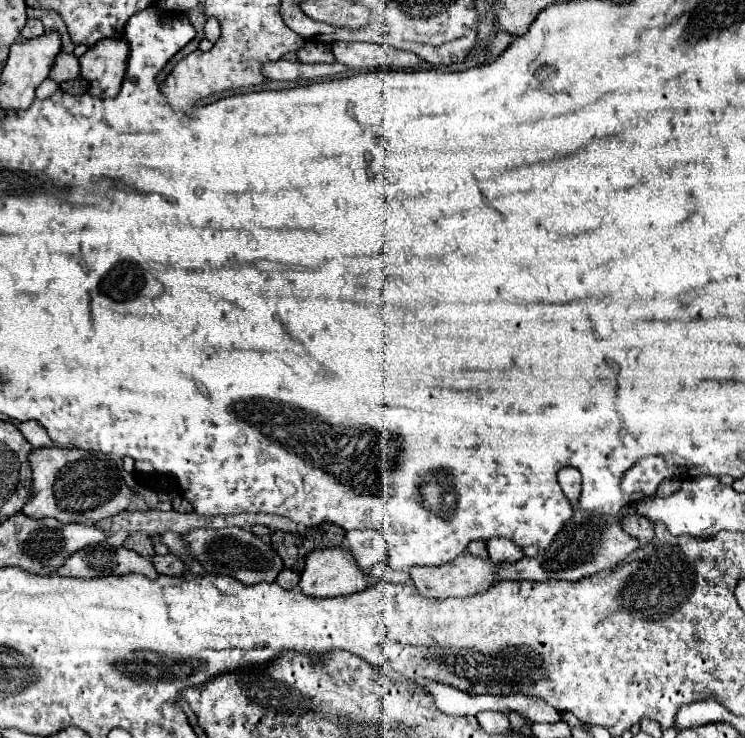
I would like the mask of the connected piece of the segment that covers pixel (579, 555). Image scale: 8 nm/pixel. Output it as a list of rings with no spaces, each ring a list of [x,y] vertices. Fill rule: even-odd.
[[[562,468],[558,472],[558,482],[574,508],[572,520],[564,524],[564,528],[556,534],[552,544],[542,552],[542,556],[536,556],[536,558],[524,556],[522,560],[514,564],[500,564],[498,580],[548,580],[548,578],[580,580],[600,570],[618,566],[630,552],[640,548],[640,542],[622,530],[622,516],[590,514],[578,508],[578,498],[582,492],[582,478],[576,468]]]

